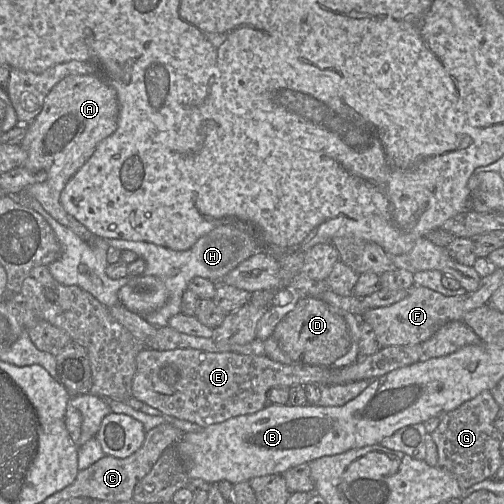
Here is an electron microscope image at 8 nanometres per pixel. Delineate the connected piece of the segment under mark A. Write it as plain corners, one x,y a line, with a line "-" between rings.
68,75
46,96
41,112
28,124
26,135
20,144
28,155
23,167
32,172
47,174
45,180
30,185
24,193
37,200
55,220
88,244
93,244
94,237
99,236
95,236
65,211
60,194
69,179
92,156
97,146
116,131
119,111
116,90
99,75

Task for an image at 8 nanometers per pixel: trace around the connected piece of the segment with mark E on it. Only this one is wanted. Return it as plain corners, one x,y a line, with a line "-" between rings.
143,349
136,357
136,373
132,382
132,398
158,409
162,416
187,420
202,428
224,422
232,417
253,414
265,407
267,392
278,386
292,387
317,384
333,385
329,377
333,367
305,364
285,365
267,356
242,355
238,353
214,353
198,349
152,350

